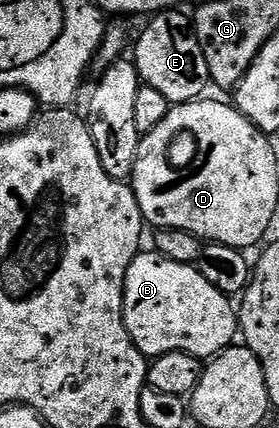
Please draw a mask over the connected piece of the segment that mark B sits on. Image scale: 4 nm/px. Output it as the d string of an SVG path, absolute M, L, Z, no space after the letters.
M140 251L129 263L129 271L123 284L123 322L129 331L132 343L143 352L143 356L154 359L172 353L185 351L200 359L218 357L237 337L237 309L232 298L217 291L195 265L173 263L154 251Z

